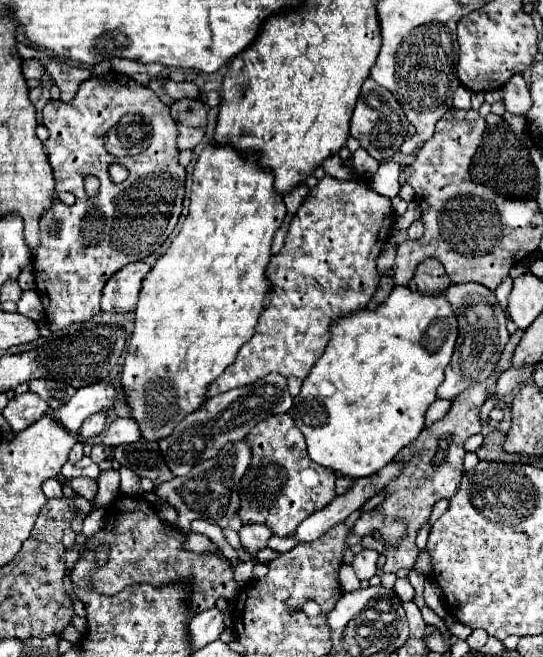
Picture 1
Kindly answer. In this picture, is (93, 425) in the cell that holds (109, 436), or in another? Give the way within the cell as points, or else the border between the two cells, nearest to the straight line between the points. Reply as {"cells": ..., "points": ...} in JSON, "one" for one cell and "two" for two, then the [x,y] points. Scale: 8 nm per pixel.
{"cells":"two","points":[[79,432],[81,433],[81,436],[83,438],[93,438],[96,435],[99,435],[106,428]]}

